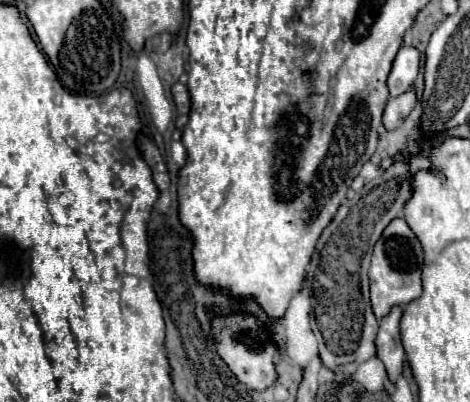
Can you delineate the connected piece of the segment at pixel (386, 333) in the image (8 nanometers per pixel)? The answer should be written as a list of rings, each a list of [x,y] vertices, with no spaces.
[[[393,307],[389,315],[385,315],[379,321],[379,331],[377,331],[377,357],[385,363],[389,379],[395,383],[395,379],[401,375],[403,361],[405,361],[405,351],[401,345],[401,335],[399,335],[399,317],[401,317],[401,307]]]

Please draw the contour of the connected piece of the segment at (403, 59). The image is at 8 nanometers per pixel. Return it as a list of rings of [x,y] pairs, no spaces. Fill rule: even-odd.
[[[401,47],[397,51],[391,73],[387,77],[387,87],[391,97],[401,95],[409,85],[413,85],[419,73],[419,59],[421,59],[421,53],[417,47]]]

